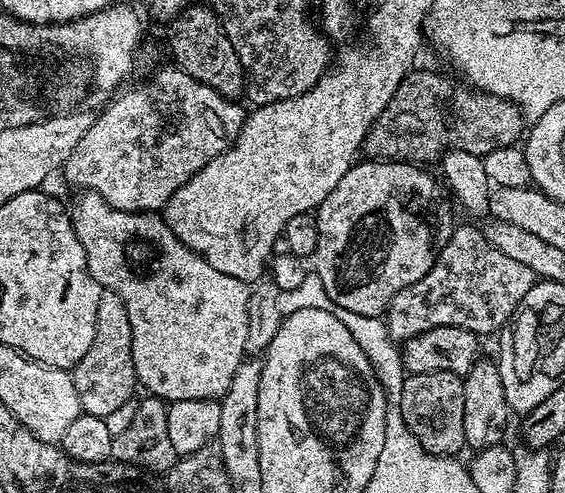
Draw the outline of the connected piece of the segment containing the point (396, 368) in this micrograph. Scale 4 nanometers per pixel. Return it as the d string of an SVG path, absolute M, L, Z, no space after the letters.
M316 272L307 273L300 287L294 288L292 292L279 291L277 300L278 308L280 308L284 316L292 312L300 312L301 309L305 308L317 308L324 312L332 312L336 318L348 328L348 332L351 332L352 338L356 344L359 344L360 348L365 352L365 355L368 356L369 363L372 364L373 374L376 376L385 392L388 403L385 412L385 428L390 430L390 426L402 426L402 430L410 430L405 422L398 422L398 418L403 416L398 403L401 399L404 380L407 374L402 362L401 351L388 332L385 321L382 318L360 316L359 313L350 312L346 308L340 308L326 293L324 284L321 283Z

